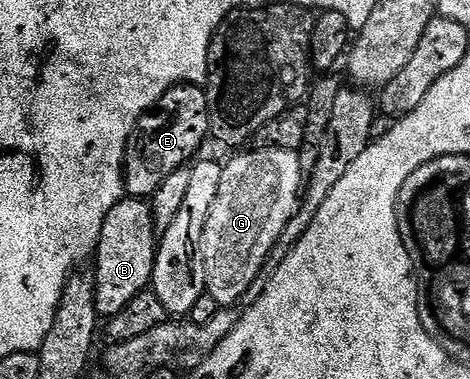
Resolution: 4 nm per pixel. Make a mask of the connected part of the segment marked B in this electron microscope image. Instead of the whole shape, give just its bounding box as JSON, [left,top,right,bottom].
[95,198,159,317]

